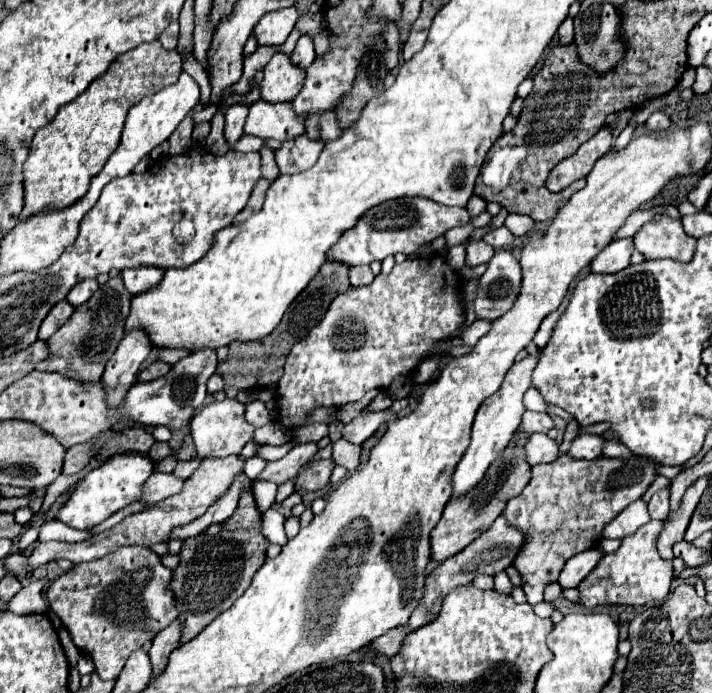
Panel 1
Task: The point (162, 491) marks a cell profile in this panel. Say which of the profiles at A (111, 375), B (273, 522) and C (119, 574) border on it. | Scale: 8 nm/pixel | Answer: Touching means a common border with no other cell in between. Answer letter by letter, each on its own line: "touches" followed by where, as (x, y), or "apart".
A: apart
B: apart
C: apart

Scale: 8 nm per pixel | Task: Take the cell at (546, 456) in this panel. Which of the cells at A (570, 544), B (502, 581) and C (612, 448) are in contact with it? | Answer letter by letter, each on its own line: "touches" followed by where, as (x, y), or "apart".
A: touches (544, 463)
B: apart
C: apart

